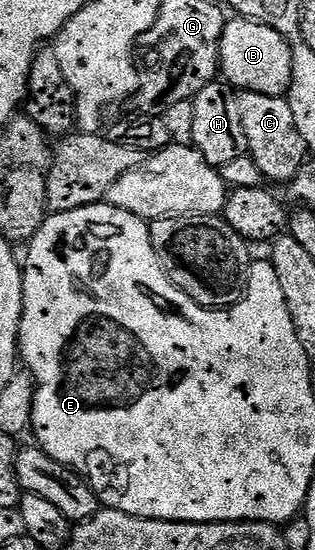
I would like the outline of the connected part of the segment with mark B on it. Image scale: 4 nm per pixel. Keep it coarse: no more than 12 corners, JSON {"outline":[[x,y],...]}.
{"outline":[[231,17],[222,78],[239,91],[286,96],[291,47],[269,25]]}

